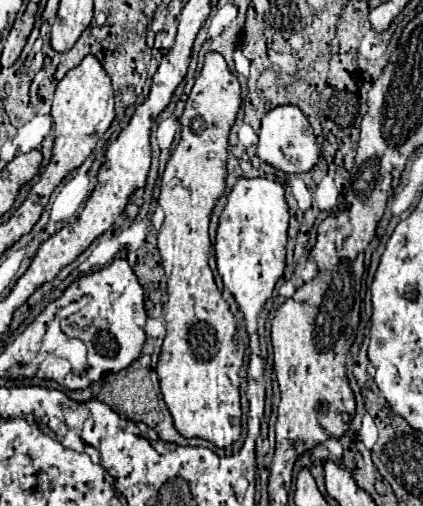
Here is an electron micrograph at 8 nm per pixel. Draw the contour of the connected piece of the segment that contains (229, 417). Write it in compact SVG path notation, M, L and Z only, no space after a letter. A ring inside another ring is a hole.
M209 52L205 56L205 64L203 64L203 70L201 74L197 76L195 80L195 86L185 102L185 112L181 116L181 140L179 140L179 146L175 148L173 156L169 158L169 162L166 164L165 172L163 172L163 178L161 178L161 196L159 196L159 206L163 208L165 212L165 222L159 230L159 252L161 252L161 260L163 260L163 269L167 274L167 302L165 302L165 328L167 328L167 336L165 336L165 342L163 342L163 350L167 350L171 354L169 362L158 362L156 373L159 377L160 391L163 394L163 400L173 416L173 424L177 428L177 432L185 438L193 438L193 436L199 436L199 438L205 438L209 440L211 444L215 444L217 448L231 448L233 442L239 438L241 434L241 404L239 404L239 372L241 372L241 366L243 366L243 354L245 354L245 348L243 344L239 342L239 336L237 336L237 322L235 322L235 316L233 312L229 310L229 304L225 302L225 298L221 296L219 288L215 286L215 280L213 280L213 274L211 274L211 268L207 264L209 260L209 250L211 250L211 242L209 242L209 234L207 234L207 228L209 228L209 218L211 218L211 210L215 206L215 202L219 200L219 196L223 196L223 190L225 190L225 164L227 164L227 138L229 138L229 130L237 118L237 112L239 112L239 106L241 106L241 90L239 90L239 80L235 74L231 74L227 70L227 64L223 60L223 56L219 52Z

